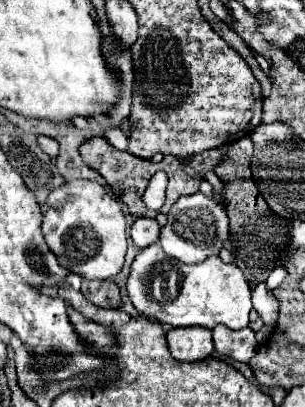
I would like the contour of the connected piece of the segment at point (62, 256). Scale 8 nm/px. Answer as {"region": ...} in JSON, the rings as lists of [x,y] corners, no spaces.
{"region":[[[76,179],[54,189],[46,201],[42,233],[60,265],[86,279],[114,279],[126,255],[126,219],[120,203],[92,179]]]}

